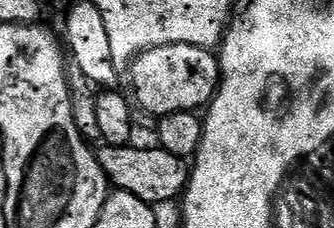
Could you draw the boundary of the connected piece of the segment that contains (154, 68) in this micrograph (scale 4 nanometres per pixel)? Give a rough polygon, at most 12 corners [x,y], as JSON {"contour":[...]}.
{"contour":[[161,45],[131,60],[134,102],[154,117],[206,108],[219,57]]}

